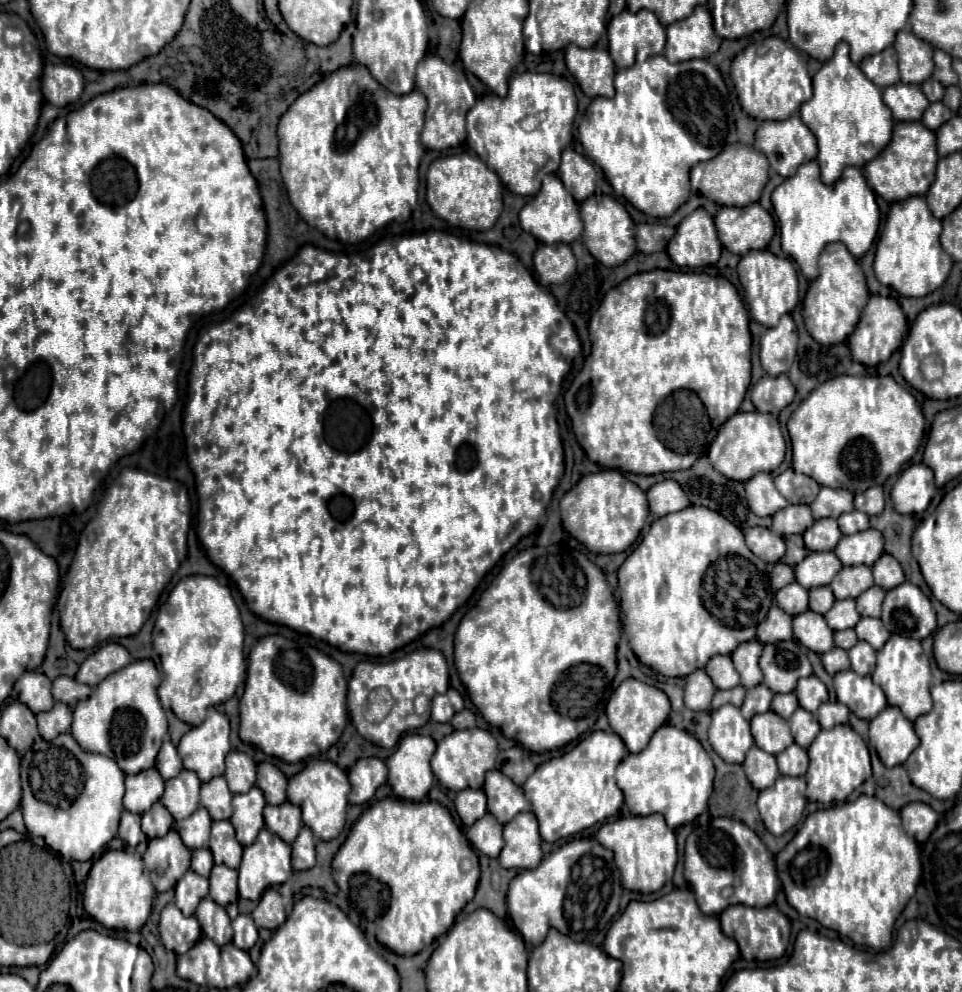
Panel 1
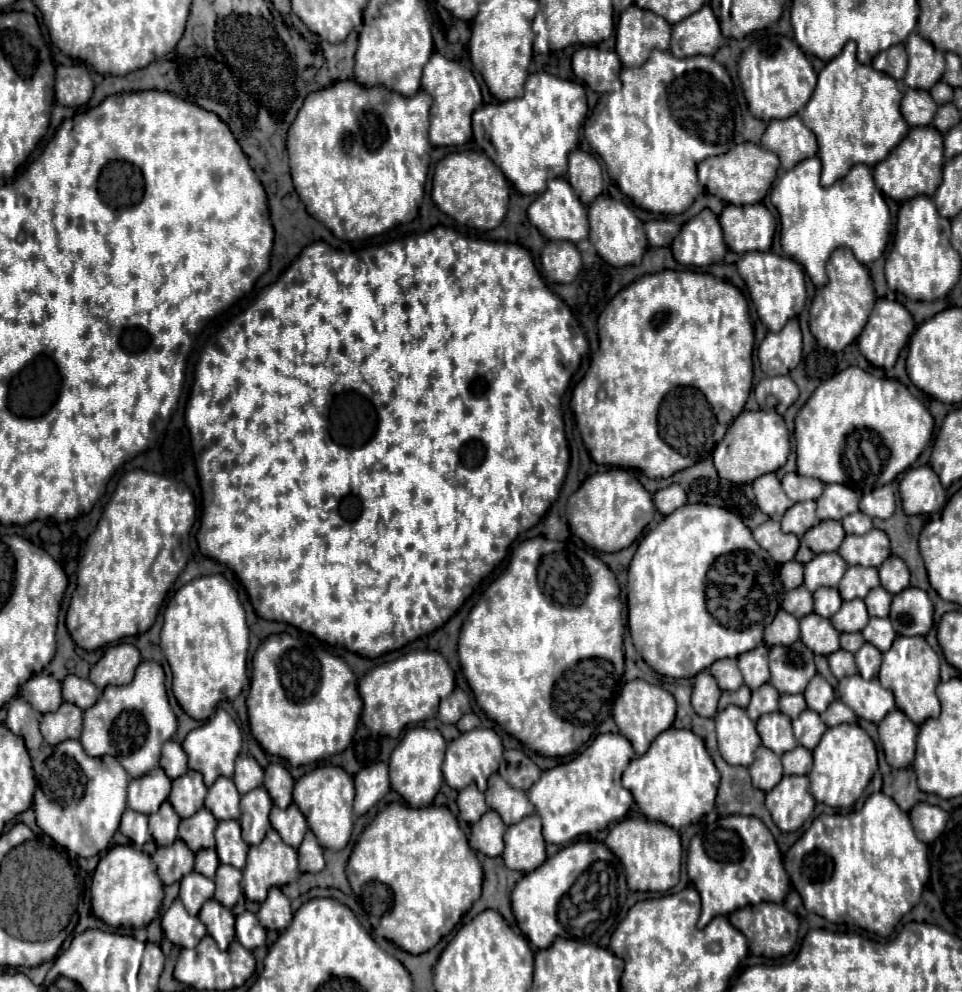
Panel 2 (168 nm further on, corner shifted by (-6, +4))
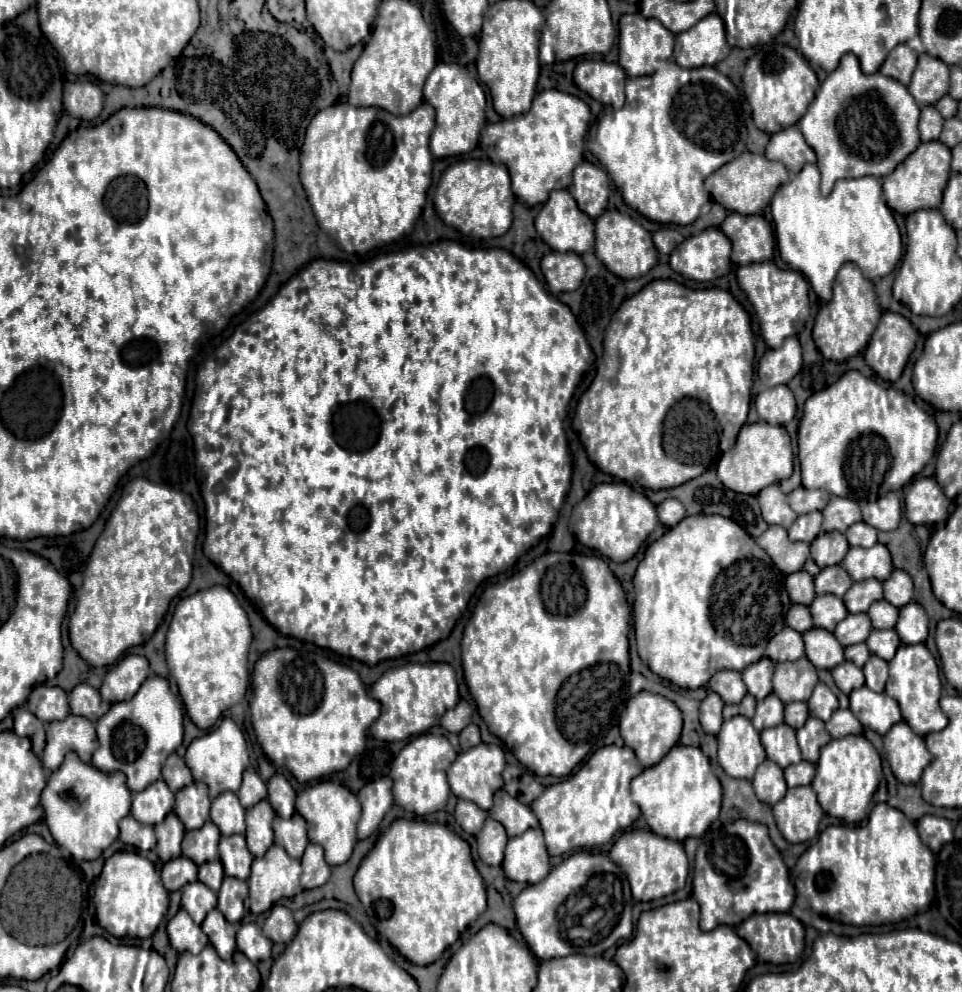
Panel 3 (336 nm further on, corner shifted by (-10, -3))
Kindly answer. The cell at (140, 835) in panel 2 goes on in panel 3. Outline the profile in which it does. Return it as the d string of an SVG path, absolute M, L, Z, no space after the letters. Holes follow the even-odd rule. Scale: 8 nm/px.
M127 815L123 823L119 823L119 839L127 845L133 845L137 849L149 851L155 847L155 833L153 827L147 827L145 823L139 823L135 817Z

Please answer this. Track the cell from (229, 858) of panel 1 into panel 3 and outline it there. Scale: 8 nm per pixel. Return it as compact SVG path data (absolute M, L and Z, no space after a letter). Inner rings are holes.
M229 835L219 841L219 855L225 869L225 875L247 879L251 873L253 855L245 845L245 835Z

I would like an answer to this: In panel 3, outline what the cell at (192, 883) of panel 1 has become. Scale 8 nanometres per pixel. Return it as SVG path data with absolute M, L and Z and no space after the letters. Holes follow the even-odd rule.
M199 881L187 883L187 887L183 887L181 891L183 891L181 907L193 917L197 925L201 925L205 915L217 907L217 893Z

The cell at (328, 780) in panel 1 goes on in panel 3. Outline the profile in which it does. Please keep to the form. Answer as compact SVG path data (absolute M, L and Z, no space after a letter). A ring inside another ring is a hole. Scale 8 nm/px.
M319 781L317 785L307 787L305 791L301 791L297 795L295 809L307 821L307 835L309 835L311 843L319 843L325 849L325 859L329 865L341 865L351 857L353 847L357 843L355 825L357 825L359 813L361 813L355 793L351 793L341 783Z

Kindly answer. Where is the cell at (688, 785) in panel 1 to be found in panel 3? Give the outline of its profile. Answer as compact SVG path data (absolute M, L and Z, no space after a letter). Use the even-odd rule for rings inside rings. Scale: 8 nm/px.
M687 745L671 747L671 751L655 767L647 767L639 773L631 781L631 793L651 831L675 841L701 837L719 817L723 795L721 783L715 777L709 759L699 747Z

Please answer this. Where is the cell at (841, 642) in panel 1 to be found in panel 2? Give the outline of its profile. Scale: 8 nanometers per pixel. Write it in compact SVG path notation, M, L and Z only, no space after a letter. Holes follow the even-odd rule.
M855 632L855 634L841 634L841 648L851 652L851 654L855 654L863 644L865 644L865 640L863 640L863 636L859 632Z

